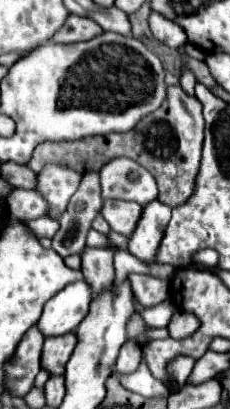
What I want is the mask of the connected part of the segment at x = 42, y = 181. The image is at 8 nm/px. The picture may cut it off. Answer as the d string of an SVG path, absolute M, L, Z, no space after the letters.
M48 165L48 169L38 173L36 191L48 201L48 217L58 219L64 213L70 197L78 189L80 179L80 173L64 169L64 165Z

